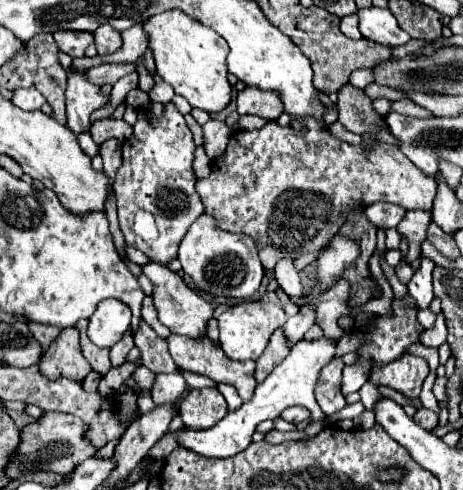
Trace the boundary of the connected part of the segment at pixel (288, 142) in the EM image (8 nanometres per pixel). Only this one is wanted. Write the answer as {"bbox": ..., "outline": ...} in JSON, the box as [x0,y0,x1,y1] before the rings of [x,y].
{"bbox":[196,121,436,271],"outline":[[[268,121],[262,129],[258,131],[236,131],[232,133],[230,137],[230,143],[228,143],[228,149],[226,149],[226,155],[218,161],[212,163],[212,173],[210,177],[206,179],[200,179],[196,183],[196,191],[200,191],[200,199],[204,203],[204,211],[208,215],[212,215],[216,221],[218,221],[218,227],[220,229],[226,229],[226,231],[234,231],[234,233],[244,233],[248,237],[254,239],[256,247],[258,247],[258,255],[260,255],[260,261],[264,265],[264,269],[272,271],[276,261],[278,259],[296,259],[300,257],[302,253],[306,251],[318,251],[322,247],[326,247],[332,237],[336,235],[336,231],[342,227],[342,223],[346,221],[346,215],[354,209],[354,207],[370,207],[378,201],[384,201],[384,203],[394,203],[394,205],[400,205],[402,209],[406,211],[412,211],[412,209],[430,209],[432,207],[432,201],[434,201],[434,193],[436,193],[436,179],[434,177],[428,177],[424,175],[408,157],[402,157],[400,149],[396,145],[386,145],[386,143],[374,143],[370,149],[364,147],[364,143],[360,145],[350,145],[338,137],[334,137],[330,133],[330,129],[322,129],[322,125],[318,125],[318,121],[306,121],[306,129],[302,129],[302,133],[294,133],[294,129],[288,127],[280,127],[276,121]]]}

